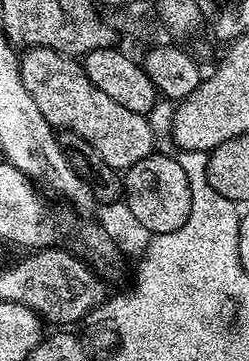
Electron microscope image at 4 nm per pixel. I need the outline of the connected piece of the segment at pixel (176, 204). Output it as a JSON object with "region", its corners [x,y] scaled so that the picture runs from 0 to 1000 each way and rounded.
{"region":[[[614,418],[586,440],[494,471],[490,557],[538,584],[542,604],[614,651],[715,640],[715,629],[731,629],[731,618],[763,607],[763,496],[747,474],[731,474],[703,432],[671,435],[643,418]]]}

